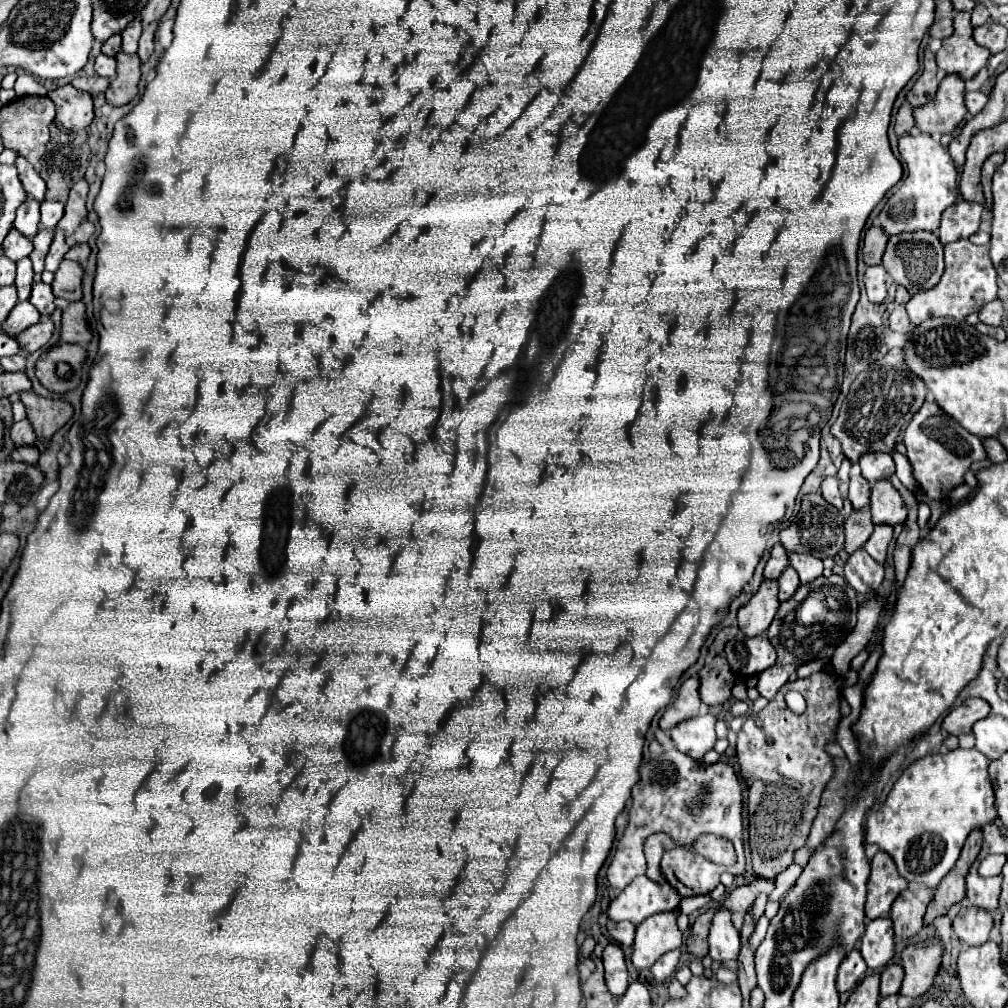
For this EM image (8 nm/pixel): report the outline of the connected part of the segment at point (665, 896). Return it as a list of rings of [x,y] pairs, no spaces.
[[[635,877],[609,905],[607,915],[613,921],[631,921],[639,925],[661,911],[675,911],[681,895],[669,883],[655,883],[649,877]]]

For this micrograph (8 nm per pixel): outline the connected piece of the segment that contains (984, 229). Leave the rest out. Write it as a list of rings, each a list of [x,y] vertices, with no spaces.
[[[985,203],[985,213],[983,213],[983,223],[981,223],[981,227],[979,227],[979,231],[977,233],[973,233],[971,237],[969,237],[969,241],[971,243],[975,243],[975,245],[989,245],[989,219],[991,219],[991,213],[989,213],[989,207],[987,207],[987,203]]]

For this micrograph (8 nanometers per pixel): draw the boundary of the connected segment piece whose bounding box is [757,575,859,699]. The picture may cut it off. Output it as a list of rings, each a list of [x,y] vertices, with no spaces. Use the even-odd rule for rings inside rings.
[[[831,575],[829,579],[819,577],[819,579],[815,579],[813,583],[809,583],[807,587],[809,587],[809,593],[811,593],[813,589],[827,589],[827,607],[829,607],[829,613],[827,613],[827,617],[819,623],[819,625],[821,625],[819,635],[791,635],[791,615],[797,611],[799,603],[805,601],[805,599],[803,599],[803,587],[799,587],[797,593],[795,593],[789,601],[781,603],[781,607],[779,607],[779,611],[777,611],[773,623],[771,623],[769,629],[767,629],[767,637],[769,637],[769,641],[771,641],[771,645],[775,647],[775,651],[777,651],[779,657],[777,657],[777,663],[775,663],[771,669],[765,669],[765,671],[759,675],[759,683],[757,683],[757,691],[759,691],[763,697],[767,697],[767,699],[773,699],[773,697],[775,697],[775,693],[781,689],[783,683],[787,683],[789,675],[795,673],[799,665],[803,665],[803,663],[807,663],[807,661],[813,661],[813,659],[831,657],[833,651],[837,649],[837,645],[841,645],[841,641],[845,641],[845,637],[853,631],[853,627],[855,627],[855,623],[857,623],[857,609],[859,609],[857,593],[853,591],[853,587],[849,587],[849,585],[845,583],[843,577],[839,577],[839,575]]]

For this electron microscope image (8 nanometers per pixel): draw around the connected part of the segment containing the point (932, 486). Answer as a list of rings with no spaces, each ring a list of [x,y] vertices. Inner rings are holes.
[[[925,401],[917,415],[911,419],[909,427],[903,433],[903,443],[913,467],[913,477],[931,499],[945,497],[955,485],[963,483],[963,475],[973,461],[987,457],[979,437],[965,431],[957,421],[947,417],[937,403],[929,401]]]

